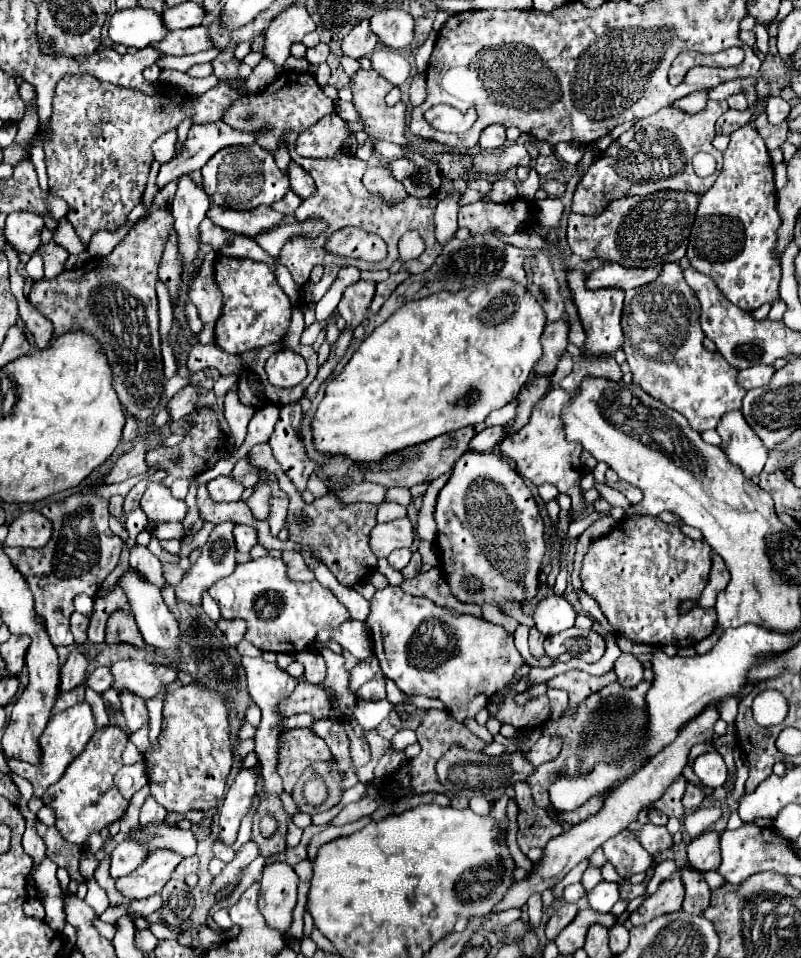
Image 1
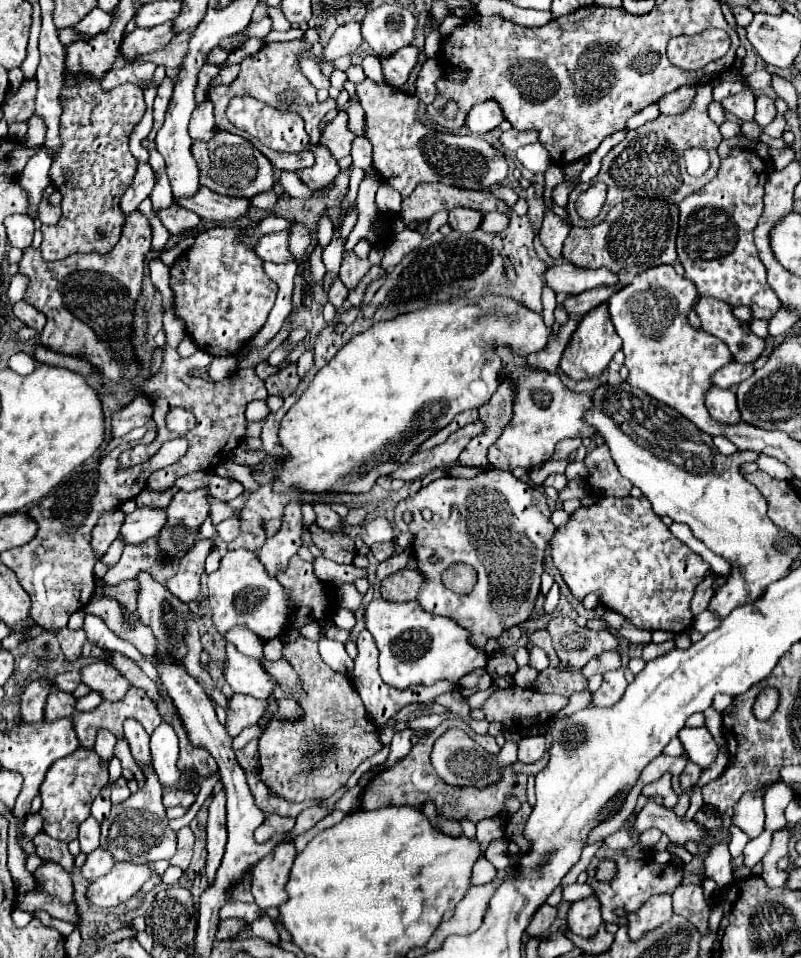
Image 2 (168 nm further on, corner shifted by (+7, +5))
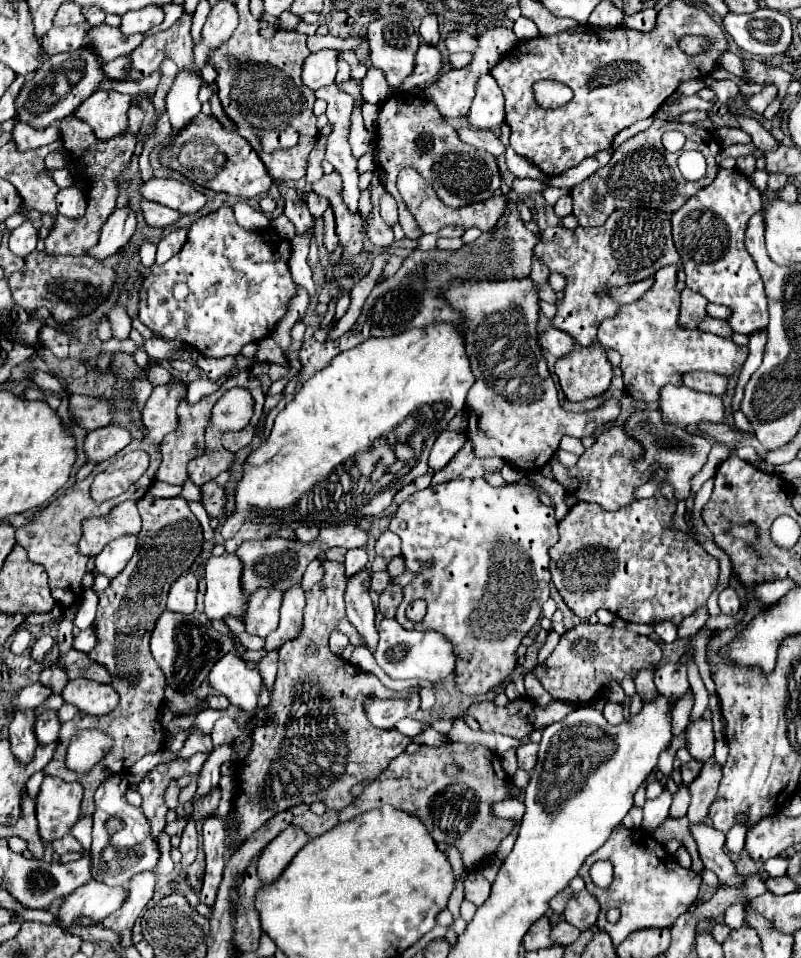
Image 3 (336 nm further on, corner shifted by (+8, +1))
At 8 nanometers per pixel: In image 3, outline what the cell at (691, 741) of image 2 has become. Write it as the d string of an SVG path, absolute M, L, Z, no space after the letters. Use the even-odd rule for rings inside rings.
M698 719L688 725L686 729L686 749L698 761L706 761L714 755L714 731L712 721Z

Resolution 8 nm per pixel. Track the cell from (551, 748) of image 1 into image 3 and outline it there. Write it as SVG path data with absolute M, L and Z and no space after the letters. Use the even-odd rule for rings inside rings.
M528 743L518 747L518 767L524 771L532 771L536 765L536 753L538 753L538 743Z

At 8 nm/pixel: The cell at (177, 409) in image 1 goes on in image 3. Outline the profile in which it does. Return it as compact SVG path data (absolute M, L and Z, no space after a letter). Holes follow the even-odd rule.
M108 425L108 427L96 429L86 435L86 441L84 441L86 459L88 459L88 463L98 465L98 463L114 457L130 441L132 441L132 435L118 425Z

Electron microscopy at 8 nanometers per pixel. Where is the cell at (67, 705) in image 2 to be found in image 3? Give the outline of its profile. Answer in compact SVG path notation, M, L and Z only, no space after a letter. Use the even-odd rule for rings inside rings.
M46 711L38 715L34 723L34 735L38 745L48 745L52 741L58 741L58 731L60 731L60 721L56 717L56 711Z

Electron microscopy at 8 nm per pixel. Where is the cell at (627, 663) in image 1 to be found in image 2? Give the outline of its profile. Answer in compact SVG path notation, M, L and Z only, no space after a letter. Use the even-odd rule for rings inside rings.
M621 655L621 667L617 671L607 671L603 675L603 685L595 691L593 695L593 705L599 705L599 707L611 707L615 705L625 689L627 689L627 679L625 679L625 669L627 669L627 663L629 663L629 655Z

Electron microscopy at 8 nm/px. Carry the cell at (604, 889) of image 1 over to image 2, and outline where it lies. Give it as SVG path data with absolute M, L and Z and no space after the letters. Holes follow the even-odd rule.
M573 883L573 885L567 885L563 889L563 899L569 901L569 903L579 901L579 899L585 899L585 897L591 897L591 895L595 895L595 893L593 893L593 887L589 883L583 883L583 885Z

